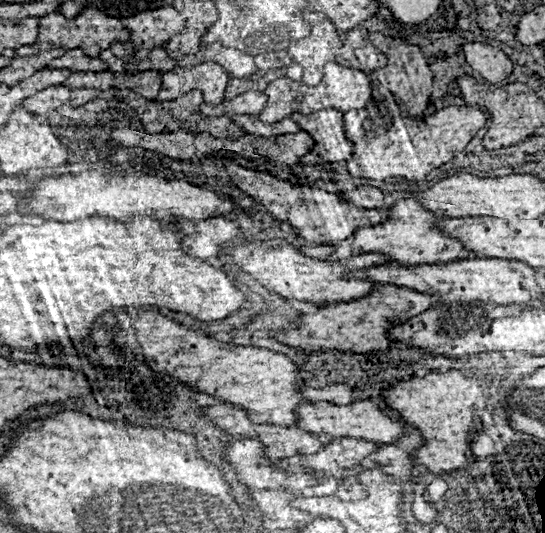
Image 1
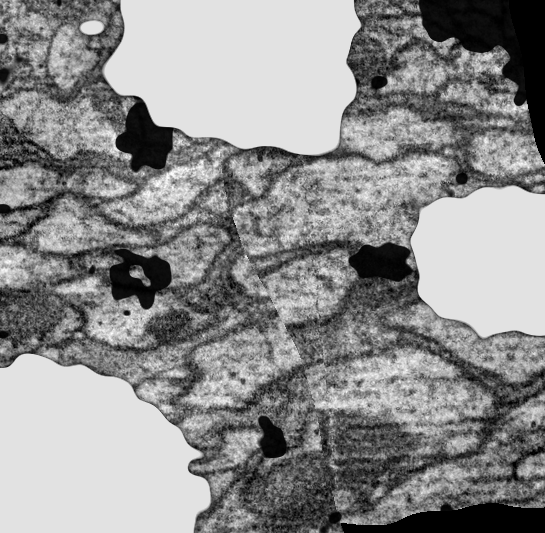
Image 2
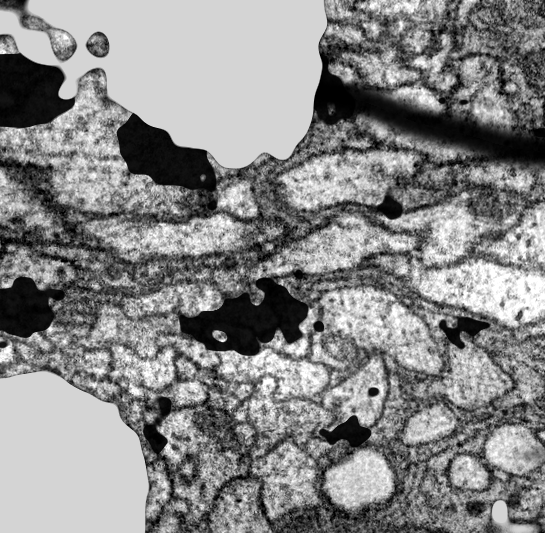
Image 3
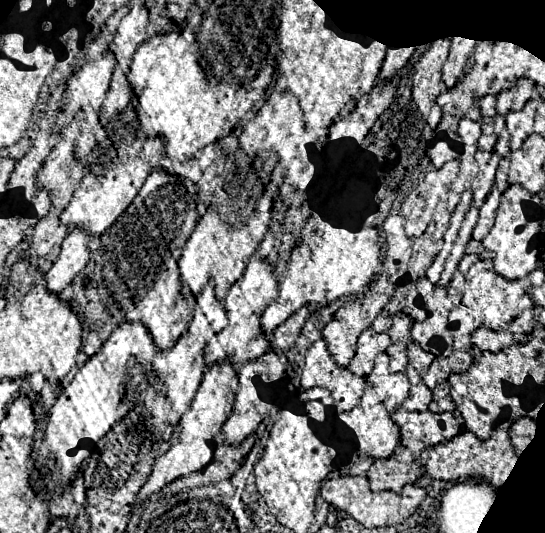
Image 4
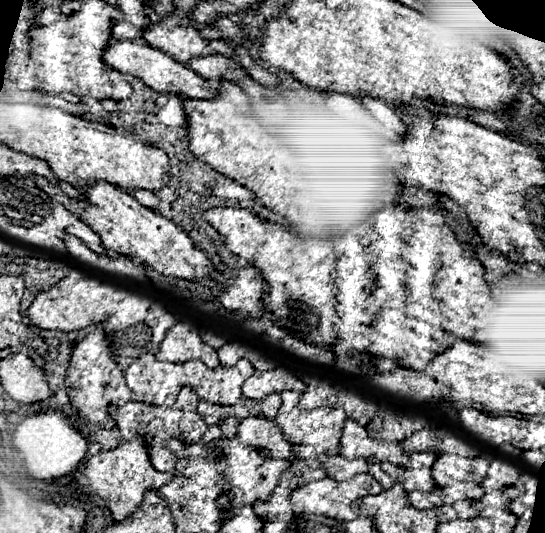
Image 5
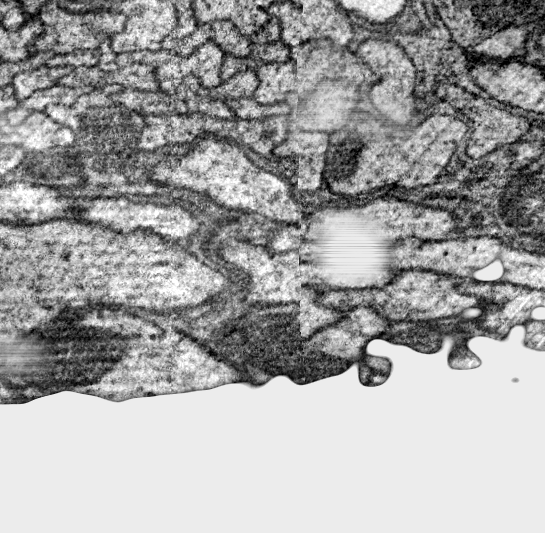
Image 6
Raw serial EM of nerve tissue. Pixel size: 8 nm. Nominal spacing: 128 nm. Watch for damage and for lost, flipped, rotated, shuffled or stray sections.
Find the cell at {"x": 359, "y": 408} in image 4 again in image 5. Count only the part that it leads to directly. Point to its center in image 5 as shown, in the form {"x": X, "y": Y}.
{"x": 153, "y": 381}

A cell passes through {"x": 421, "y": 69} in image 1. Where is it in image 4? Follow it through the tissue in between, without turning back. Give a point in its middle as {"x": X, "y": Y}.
{"x": 350, "y": 494}

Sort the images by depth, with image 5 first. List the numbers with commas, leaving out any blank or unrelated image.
5, 3, 1, 2, 6, 4

